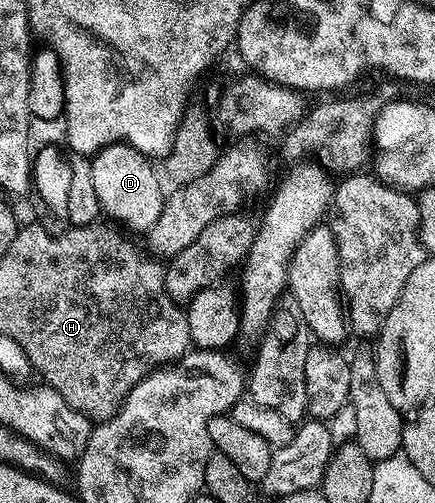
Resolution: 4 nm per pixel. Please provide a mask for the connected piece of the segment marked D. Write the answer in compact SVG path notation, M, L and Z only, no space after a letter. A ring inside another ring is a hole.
M117 142L113 145L102 146L90 160L92 167L92 182L95 188L96 198L99 199L102 212L110 220L121 224L124 228L131 228L141 233L148 232L159 217L164 205L164 192L161 193L161 187L154 169L151 167L152 162L140 150L125 142Z

